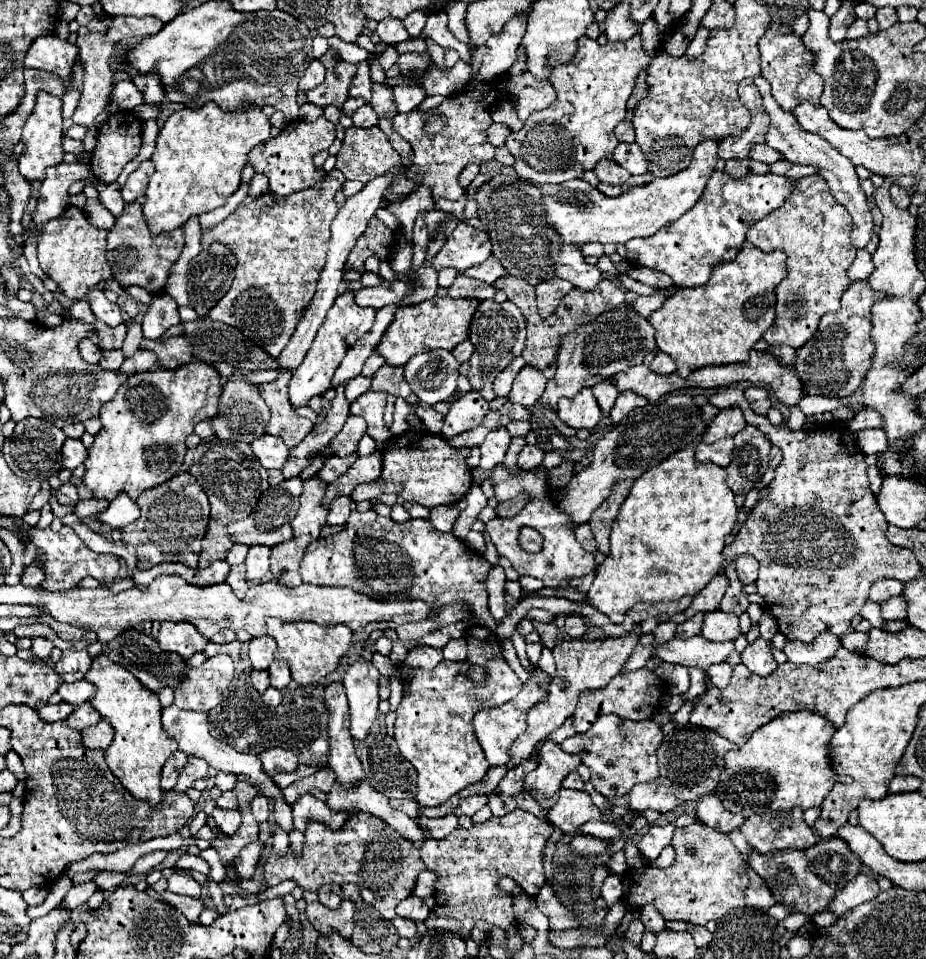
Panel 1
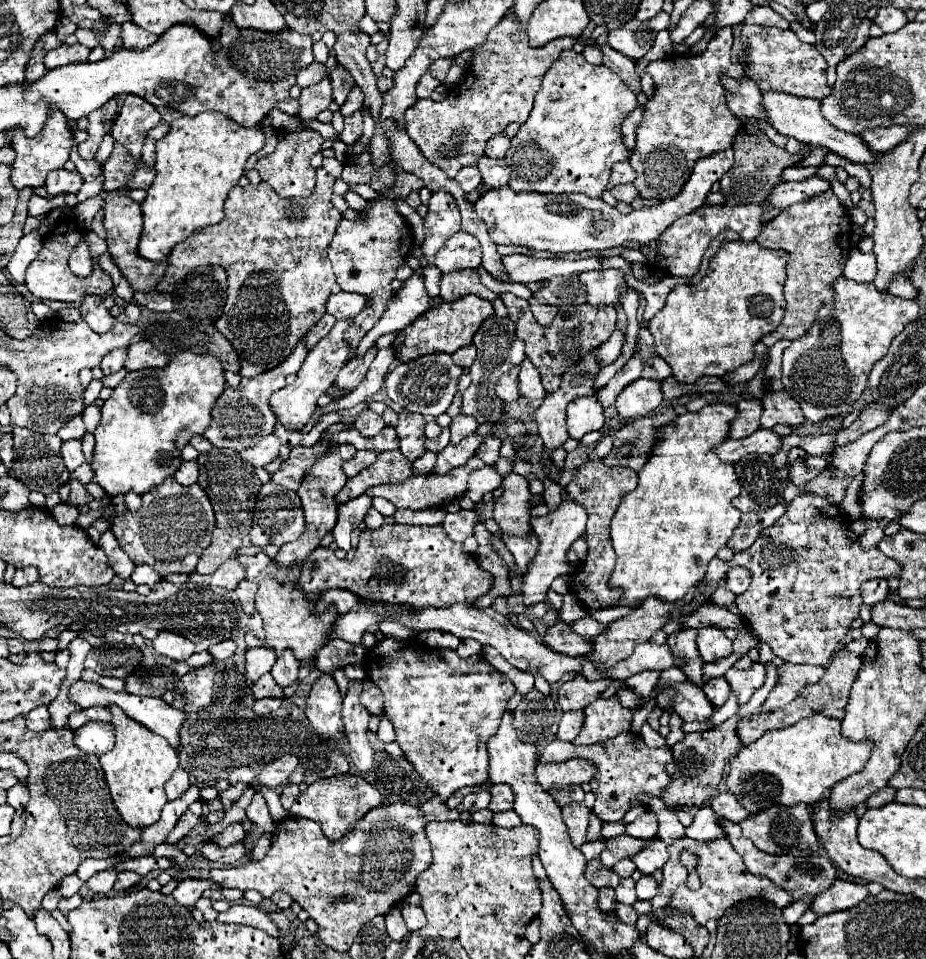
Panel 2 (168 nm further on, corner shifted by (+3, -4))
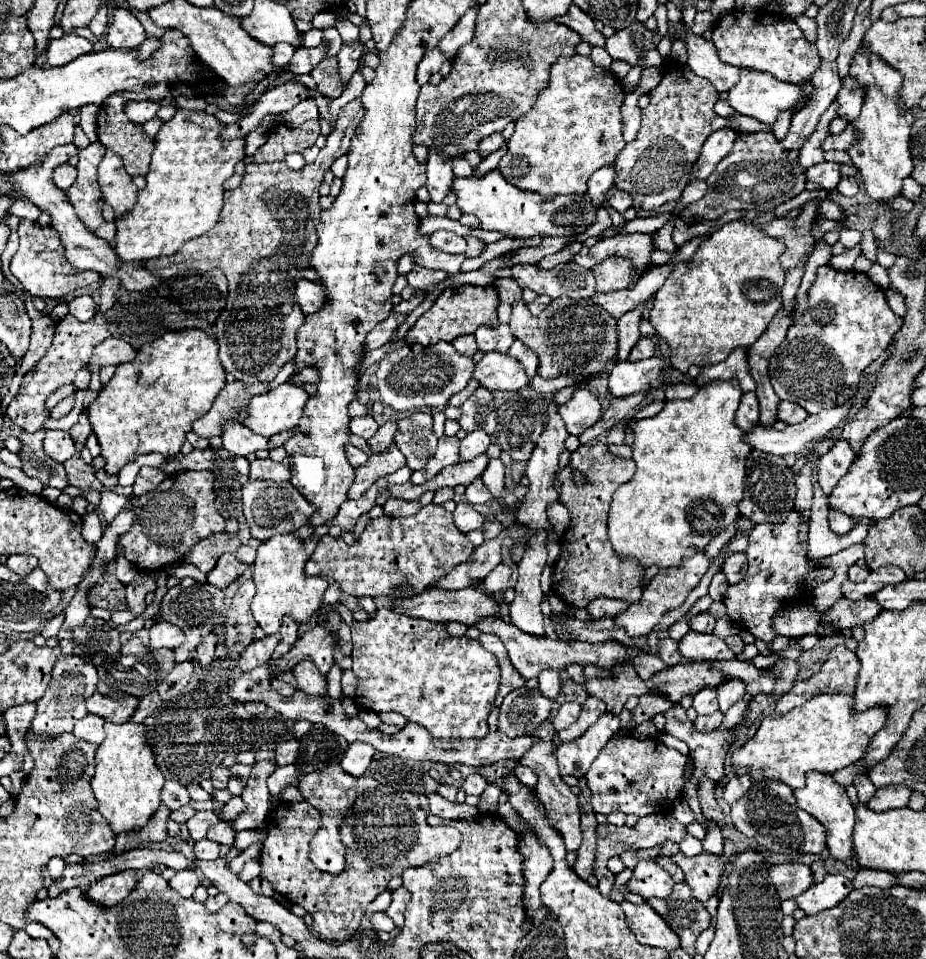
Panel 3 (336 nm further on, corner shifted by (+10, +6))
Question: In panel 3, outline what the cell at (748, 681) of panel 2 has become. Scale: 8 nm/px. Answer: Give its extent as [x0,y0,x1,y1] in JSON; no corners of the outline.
[718,677,746,713]

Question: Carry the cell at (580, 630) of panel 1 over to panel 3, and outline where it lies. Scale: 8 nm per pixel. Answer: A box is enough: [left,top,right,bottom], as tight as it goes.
[586,597,630,619]

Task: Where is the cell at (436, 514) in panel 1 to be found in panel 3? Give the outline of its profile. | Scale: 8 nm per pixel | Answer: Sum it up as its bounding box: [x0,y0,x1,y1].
[454,503,484,533]

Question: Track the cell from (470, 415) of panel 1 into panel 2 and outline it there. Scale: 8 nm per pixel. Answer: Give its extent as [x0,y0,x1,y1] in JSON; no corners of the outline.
[449,413,479,445]

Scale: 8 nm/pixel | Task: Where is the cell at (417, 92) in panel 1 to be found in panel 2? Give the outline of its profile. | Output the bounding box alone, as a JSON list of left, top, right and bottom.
[415,73,439,99]

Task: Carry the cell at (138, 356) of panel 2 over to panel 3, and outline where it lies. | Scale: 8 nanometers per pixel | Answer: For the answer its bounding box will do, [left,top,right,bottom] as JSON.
[88,337,136,367]

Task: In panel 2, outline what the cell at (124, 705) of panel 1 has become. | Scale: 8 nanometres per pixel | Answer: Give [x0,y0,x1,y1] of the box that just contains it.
[99,705,179,827]

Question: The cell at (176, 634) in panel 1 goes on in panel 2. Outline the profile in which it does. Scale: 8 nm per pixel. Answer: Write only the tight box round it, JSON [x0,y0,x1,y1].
[153,631,195,661]

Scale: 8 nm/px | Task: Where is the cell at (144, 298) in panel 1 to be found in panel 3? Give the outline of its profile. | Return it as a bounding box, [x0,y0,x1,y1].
[66,141,106,229]

